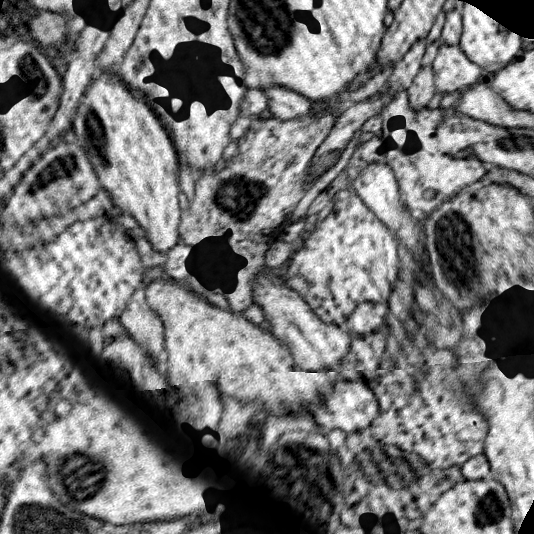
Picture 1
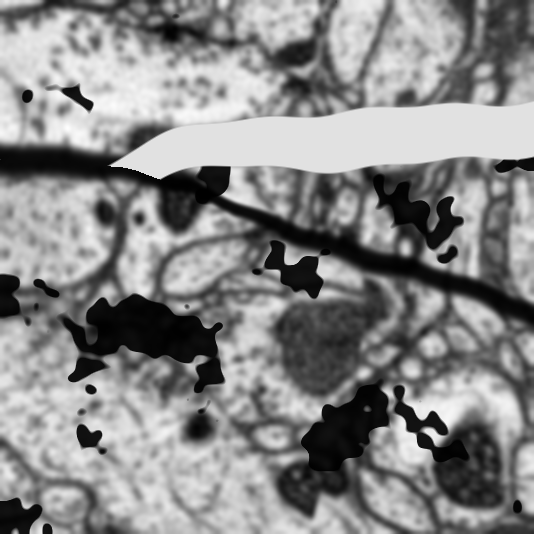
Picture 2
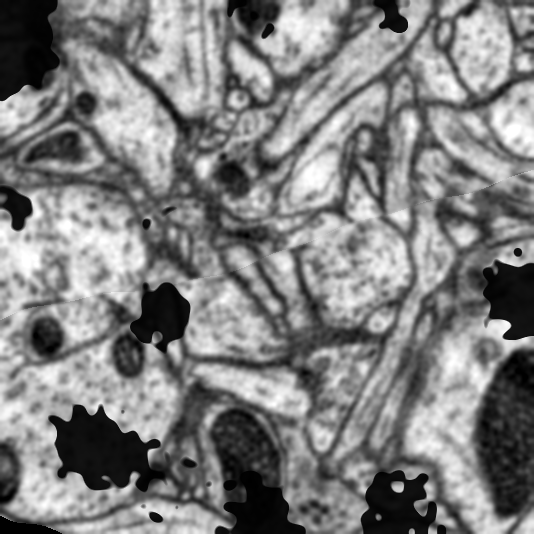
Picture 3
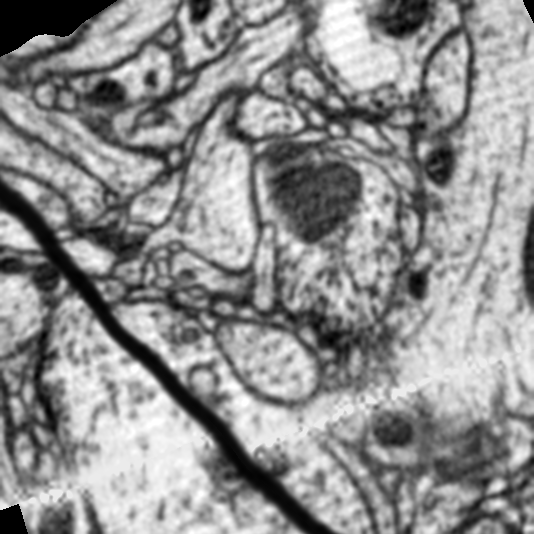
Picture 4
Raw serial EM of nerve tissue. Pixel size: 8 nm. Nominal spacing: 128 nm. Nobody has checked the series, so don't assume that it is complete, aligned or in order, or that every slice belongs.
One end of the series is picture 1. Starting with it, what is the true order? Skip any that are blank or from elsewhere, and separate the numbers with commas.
1, 3, 4, 2

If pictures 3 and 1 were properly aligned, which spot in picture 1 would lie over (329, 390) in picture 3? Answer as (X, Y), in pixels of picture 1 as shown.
(378, 380)

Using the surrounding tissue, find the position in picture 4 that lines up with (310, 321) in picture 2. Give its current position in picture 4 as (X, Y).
(293, 214)

